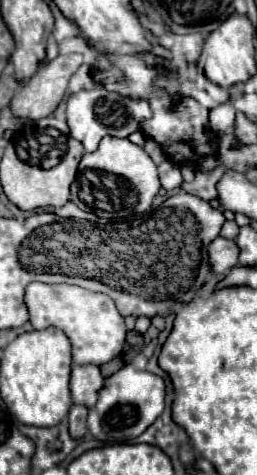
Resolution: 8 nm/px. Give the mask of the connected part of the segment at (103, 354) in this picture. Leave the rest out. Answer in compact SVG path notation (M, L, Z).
M32 282L26 288L26 306L30 312L30 324L36 330L56 326L66 332L72 342L72 360L74 364L96 364L102 366L120 356L126 342L124 318L118 314L114 300L104 294L94 294L78 286L62 284L42 284Z

